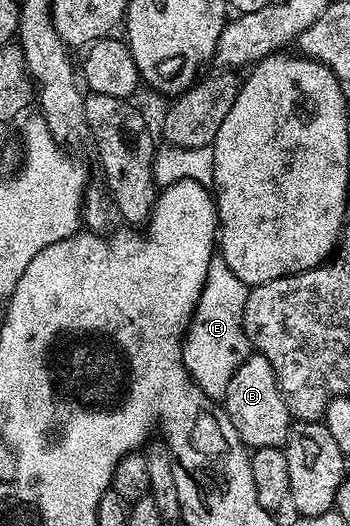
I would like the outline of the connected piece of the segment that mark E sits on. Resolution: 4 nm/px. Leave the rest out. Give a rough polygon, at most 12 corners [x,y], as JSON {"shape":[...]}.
{"shape":[[213,259],[183,342],[193,384],[223,401],[250,355],[249,285]]}

